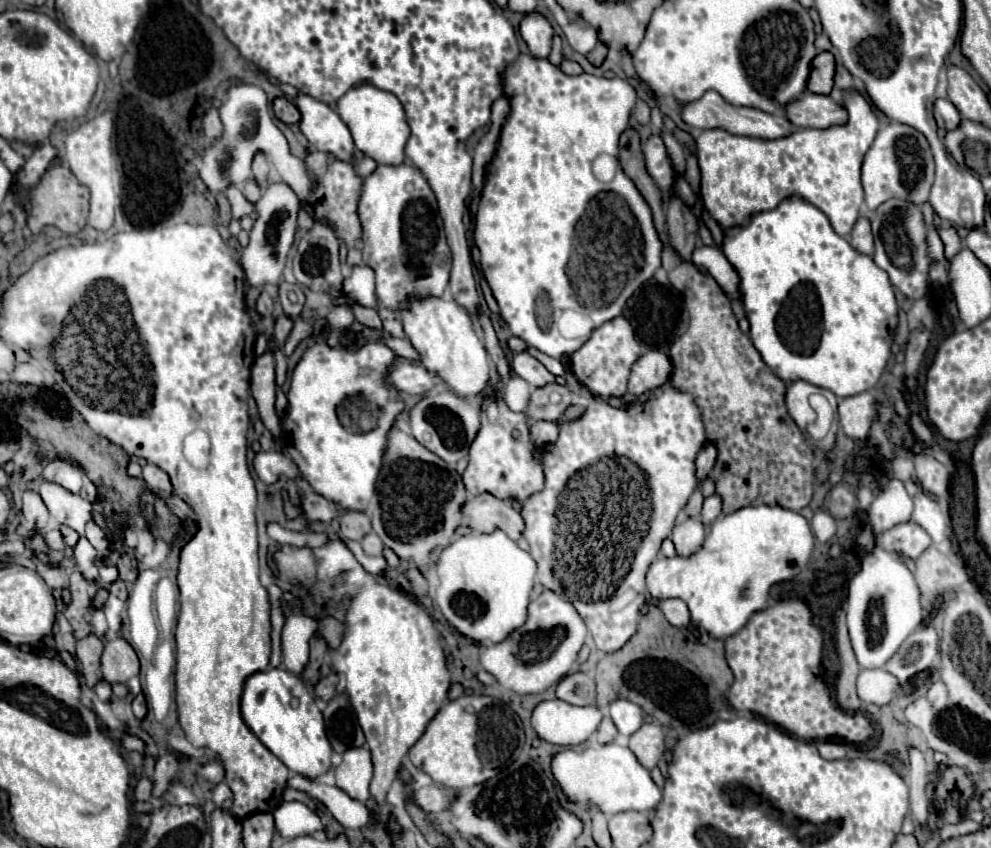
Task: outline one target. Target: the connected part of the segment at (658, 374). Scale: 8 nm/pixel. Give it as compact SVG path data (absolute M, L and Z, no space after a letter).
M647 350L637 358L635 366L631 366L629 394L641 396L645 392L657 390L663 384L667 384L669 376L671 376L669 358L659 350Z

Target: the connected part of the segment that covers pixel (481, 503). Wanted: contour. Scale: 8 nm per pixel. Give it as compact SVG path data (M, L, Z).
M481 494L471 498L463 510L469 518L469 526L475 532L491 534L495 528L501 528L511 540L523 538L521 512L505 500L499 500L491 494Z

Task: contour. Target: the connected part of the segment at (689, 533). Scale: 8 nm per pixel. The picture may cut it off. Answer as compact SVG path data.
M685 518L681 520L671 534L671 540L675 544L677 554L681 556L689 556L695 550L699 550L699 546L703 544L705 538L705 526L699 518Z

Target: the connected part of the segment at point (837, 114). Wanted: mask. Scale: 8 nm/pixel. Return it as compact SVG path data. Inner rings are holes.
M809 90L789 102L785 106L785 114L795 128L829 128L833 124L847 122L847 112L837 102Z

